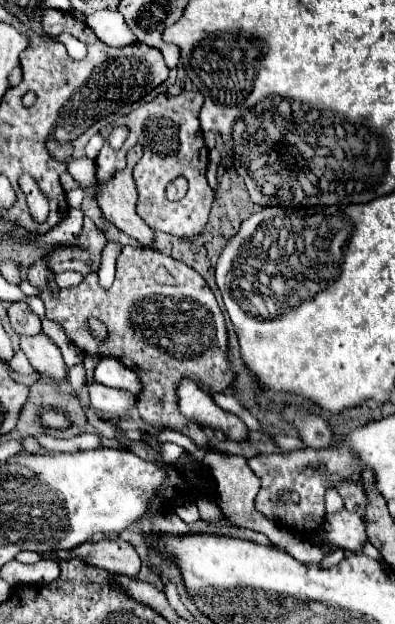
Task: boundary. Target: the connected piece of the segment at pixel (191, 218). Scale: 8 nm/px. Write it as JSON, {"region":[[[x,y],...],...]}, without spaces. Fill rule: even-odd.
{"region":[[[190,91],[180,93],[176,97],[158,95],[154,101],[144,103],[140,109],[128,113],[124,117],[124,125],[128,127],[128,139],[120,151],[110,149],[108,145],[102,147],[96,159],[96,175],[98,179],[108,179],[114,171],[126,167],[126,153],[134,145],[144,147],[142,159],[134,167],[134,183],[138,191],[136,213],[142,217],[146,225],[154,231],[164,231],[170,235],[180,237],[194,237],[204,231],[208,213],[214,201],[214,193],[206,181],[206,163],[208,163],[208,147],[202,139],[198,113],[202,107],[202,93]],[[178,175],[184,175],[190,183],[190,189],[184,199],[180,201],[166,201],[164,187]]]}

